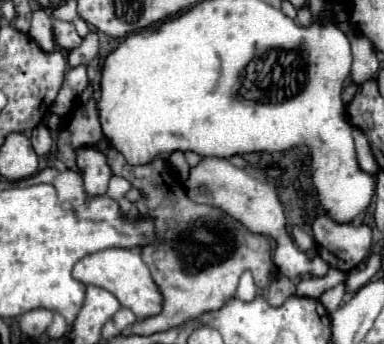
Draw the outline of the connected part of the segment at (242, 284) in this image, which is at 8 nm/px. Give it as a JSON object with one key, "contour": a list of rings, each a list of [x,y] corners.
{"contour":[[[243,275],[241,281],[239,281],[239,289],[237,289],[237,297],[241,301],[253,301],[257,297],[257,291],[255,291],[255,285],[253,281],[245,281],[249,275]]]}

